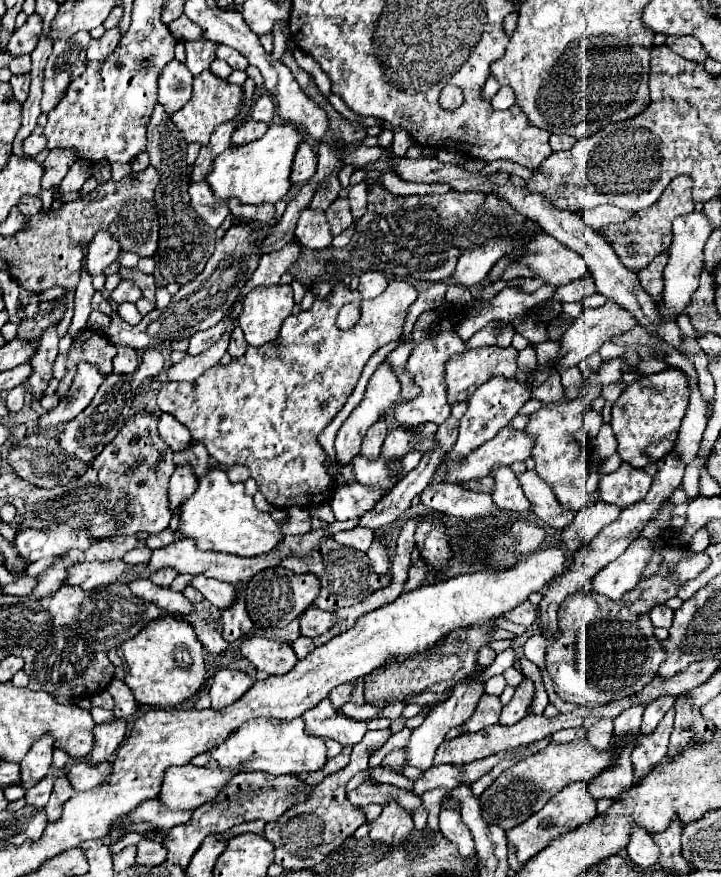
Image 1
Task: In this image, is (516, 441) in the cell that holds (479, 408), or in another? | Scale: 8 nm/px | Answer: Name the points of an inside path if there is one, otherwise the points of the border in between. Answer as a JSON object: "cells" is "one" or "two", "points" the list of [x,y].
{"cells":"two","points":[[448,458],[452,458],[453,461],[462,461],[463,457],[468,457],[475,449],[483,446],[488,440],[494,438],[500,430],[510,425]]}

